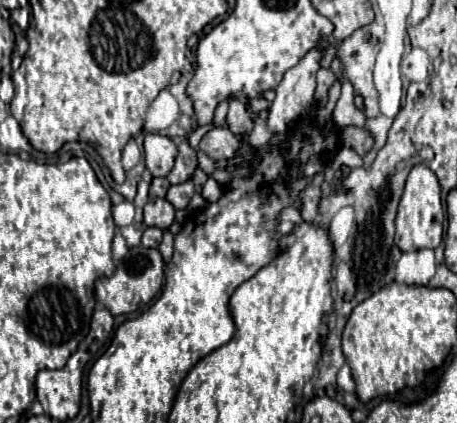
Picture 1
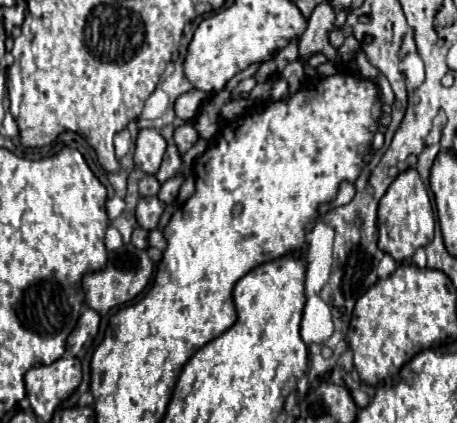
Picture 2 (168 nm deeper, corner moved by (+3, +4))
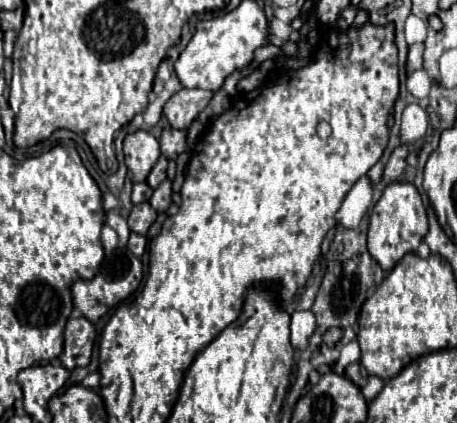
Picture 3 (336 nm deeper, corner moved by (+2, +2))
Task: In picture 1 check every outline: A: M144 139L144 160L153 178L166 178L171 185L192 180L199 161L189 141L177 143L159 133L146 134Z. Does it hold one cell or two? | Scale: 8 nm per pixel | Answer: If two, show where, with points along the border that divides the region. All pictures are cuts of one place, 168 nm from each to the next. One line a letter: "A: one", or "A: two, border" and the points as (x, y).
A: two, border (178, 143), (174, 164), (166, 178)

